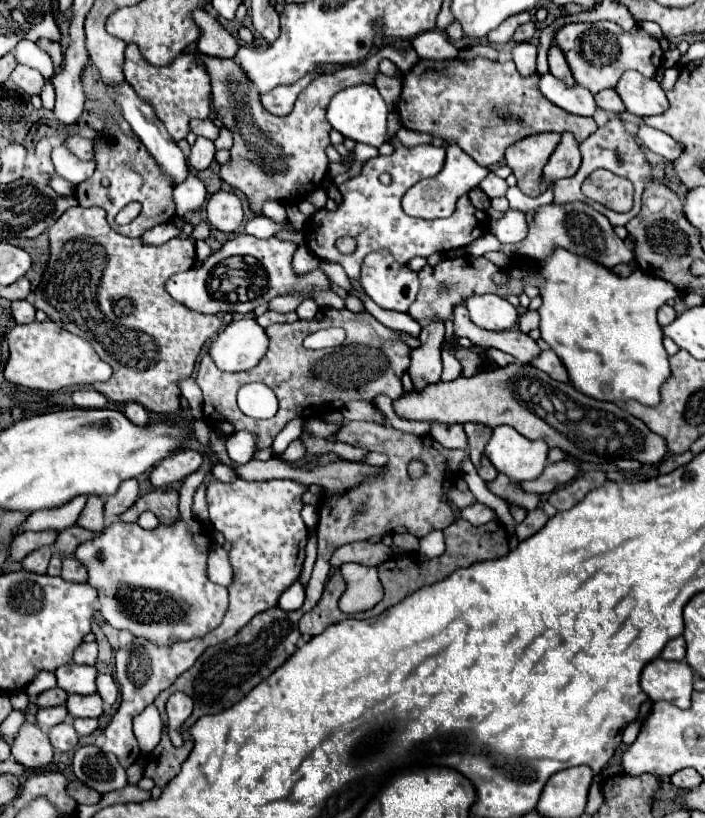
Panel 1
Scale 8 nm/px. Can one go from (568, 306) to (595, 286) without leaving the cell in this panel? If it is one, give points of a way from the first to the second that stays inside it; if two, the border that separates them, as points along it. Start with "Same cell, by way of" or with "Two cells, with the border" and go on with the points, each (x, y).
Same cell, by way of (584, 295)

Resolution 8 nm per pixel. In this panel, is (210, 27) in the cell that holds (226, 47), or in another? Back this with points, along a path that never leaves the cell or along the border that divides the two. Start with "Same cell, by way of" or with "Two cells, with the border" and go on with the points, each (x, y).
Same cell, by way of (220, 37)

